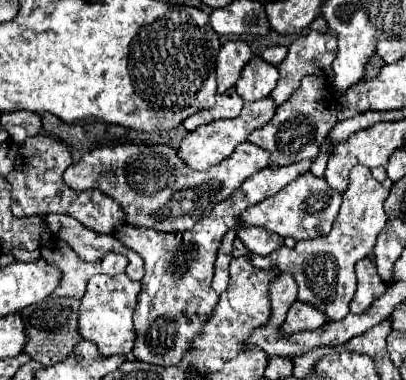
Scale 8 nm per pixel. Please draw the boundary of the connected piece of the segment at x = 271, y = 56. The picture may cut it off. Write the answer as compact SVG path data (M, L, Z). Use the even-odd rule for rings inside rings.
M273 46L273 48L267 48L265 52L261 52L259 56L261 56L263 60L267 60L269 64L279 66L279 62L285 60L285 56L287 56L287 48L285 48L285 46Z

